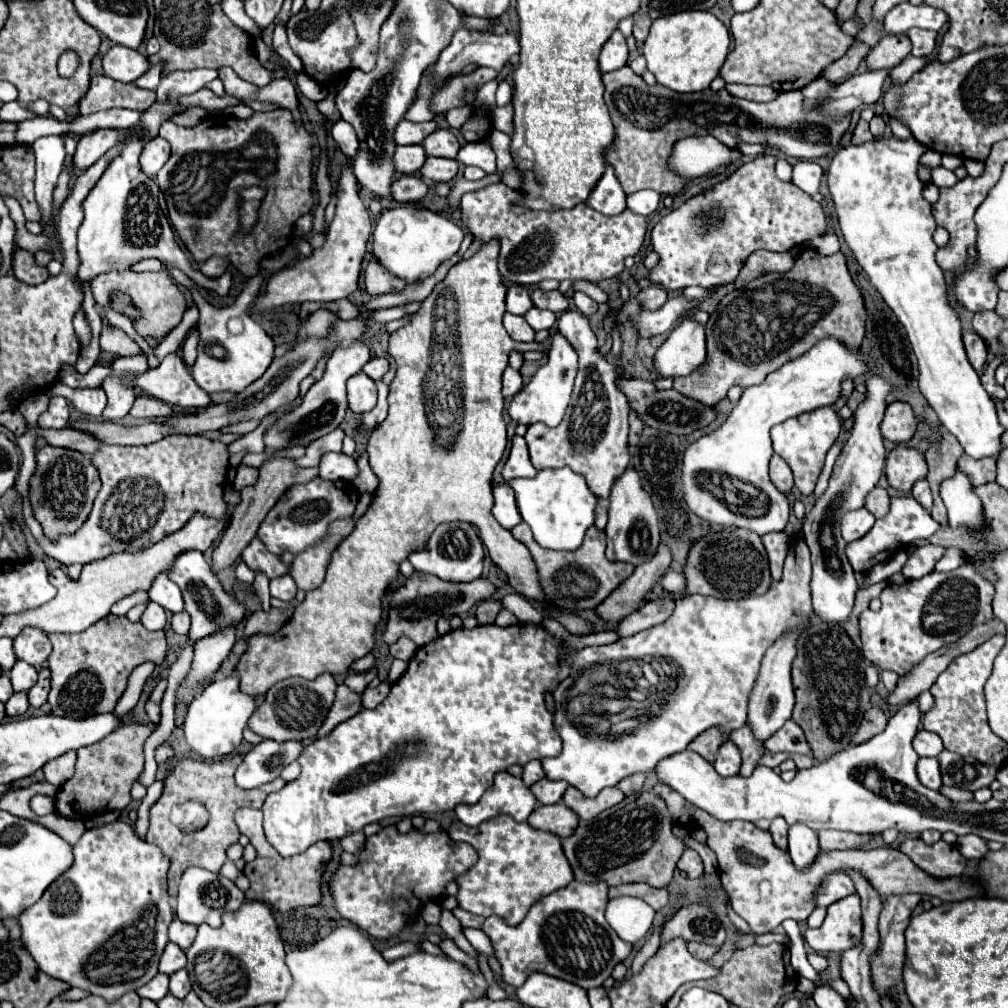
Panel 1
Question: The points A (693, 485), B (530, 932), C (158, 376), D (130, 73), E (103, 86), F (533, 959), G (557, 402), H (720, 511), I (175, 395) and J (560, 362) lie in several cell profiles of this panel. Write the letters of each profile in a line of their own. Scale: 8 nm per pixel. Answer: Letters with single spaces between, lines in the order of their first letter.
A H
B F
C I
D
E
G J

